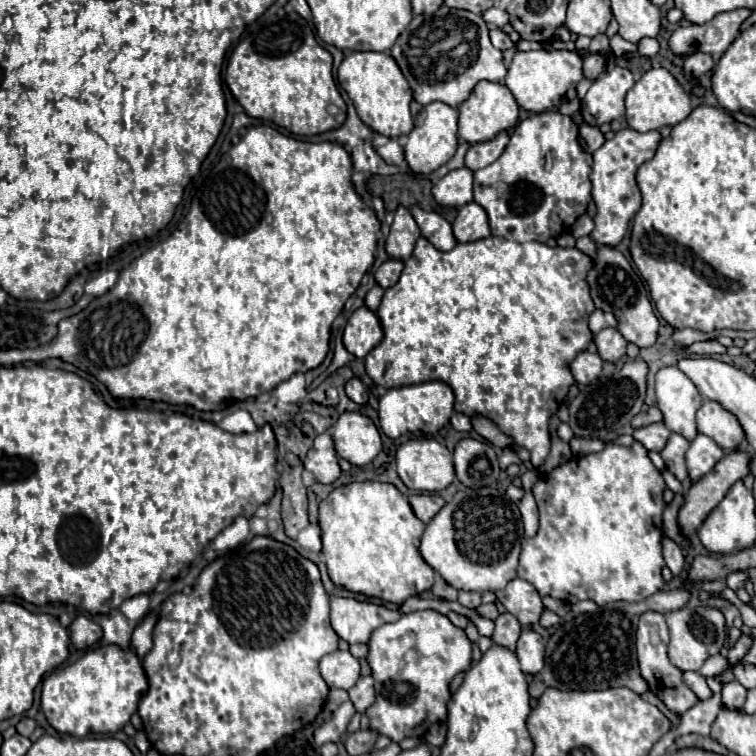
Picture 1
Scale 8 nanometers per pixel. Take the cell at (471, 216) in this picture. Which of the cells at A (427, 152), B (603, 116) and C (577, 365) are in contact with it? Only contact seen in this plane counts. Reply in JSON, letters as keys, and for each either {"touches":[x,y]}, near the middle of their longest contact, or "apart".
{"A":"apart","B":"apart","C":"apart"}

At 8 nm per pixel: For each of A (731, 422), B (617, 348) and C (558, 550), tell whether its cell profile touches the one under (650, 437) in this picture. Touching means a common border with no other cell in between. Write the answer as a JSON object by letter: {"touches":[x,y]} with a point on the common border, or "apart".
{"A":"apart","B":"apart","C":{"touches":[642,444]}}

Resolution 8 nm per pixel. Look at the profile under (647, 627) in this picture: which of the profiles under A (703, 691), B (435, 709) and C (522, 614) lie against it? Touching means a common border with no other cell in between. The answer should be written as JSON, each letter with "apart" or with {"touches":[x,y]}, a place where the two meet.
{"A":{"touches":[688,687]},"B":"apart","C":"apart"}

